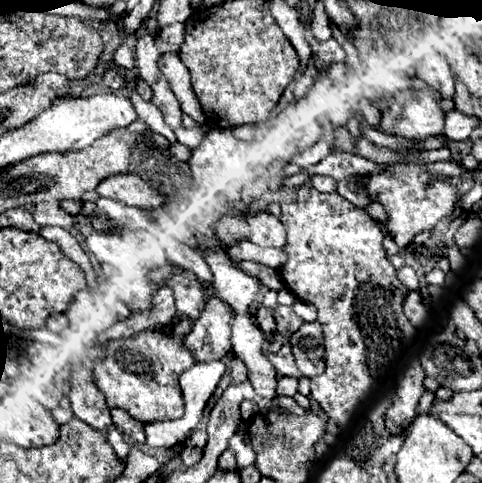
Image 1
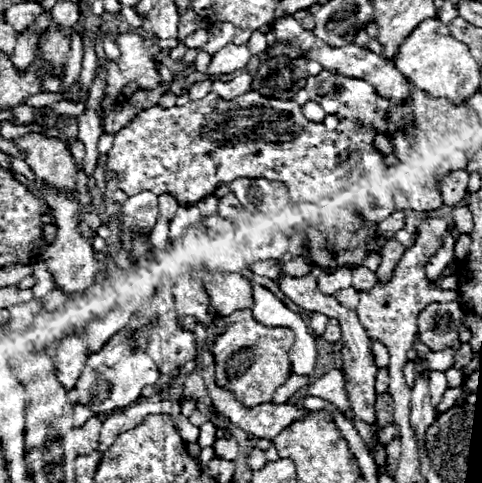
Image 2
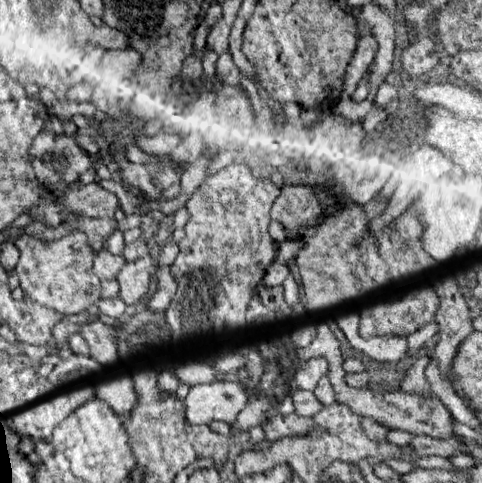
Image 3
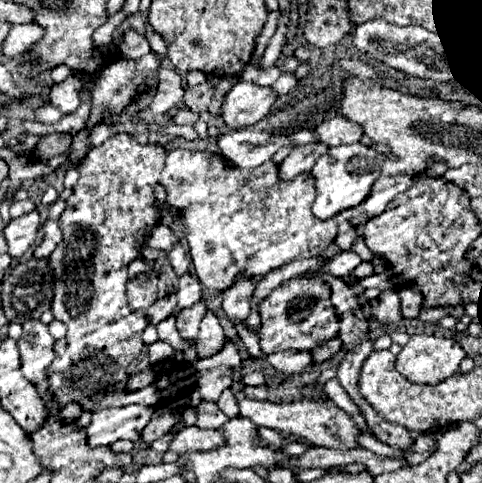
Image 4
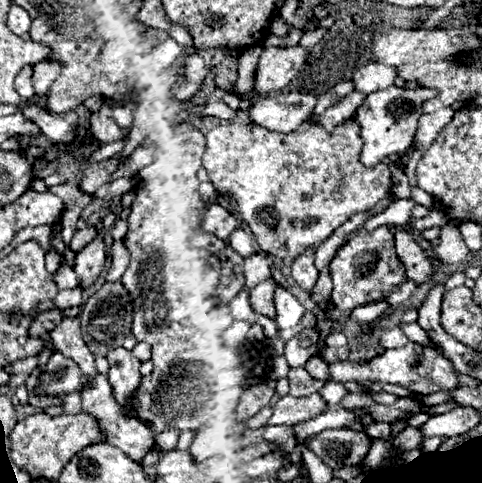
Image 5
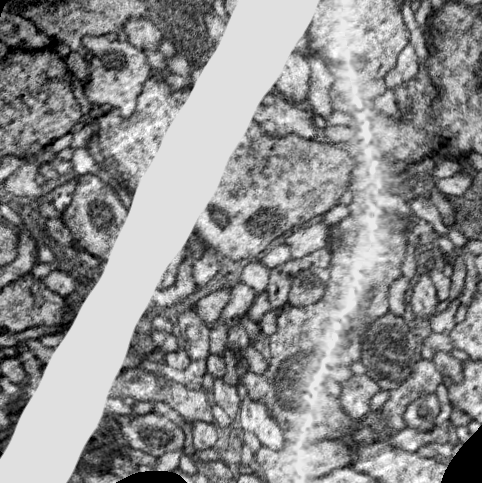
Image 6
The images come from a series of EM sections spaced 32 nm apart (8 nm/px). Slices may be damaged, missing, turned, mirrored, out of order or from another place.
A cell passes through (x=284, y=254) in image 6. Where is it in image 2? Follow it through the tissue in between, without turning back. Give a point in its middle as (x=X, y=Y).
(x=217, y=224)

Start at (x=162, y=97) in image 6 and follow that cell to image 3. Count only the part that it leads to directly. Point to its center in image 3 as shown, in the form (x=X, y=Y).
(x=343, y=262)

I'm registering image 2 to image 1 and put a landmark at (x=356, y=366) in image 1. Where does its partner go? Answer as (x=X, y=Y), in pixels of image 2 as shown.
(x=281, y=153)

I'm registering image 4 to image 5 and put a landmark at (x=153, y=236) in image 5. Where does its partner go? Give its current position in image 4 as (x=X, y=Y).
(x=89, y=219)

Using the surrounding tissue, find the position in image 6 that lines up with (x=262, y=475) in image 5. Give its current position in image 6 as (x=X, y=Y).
(x=210, y=475)

